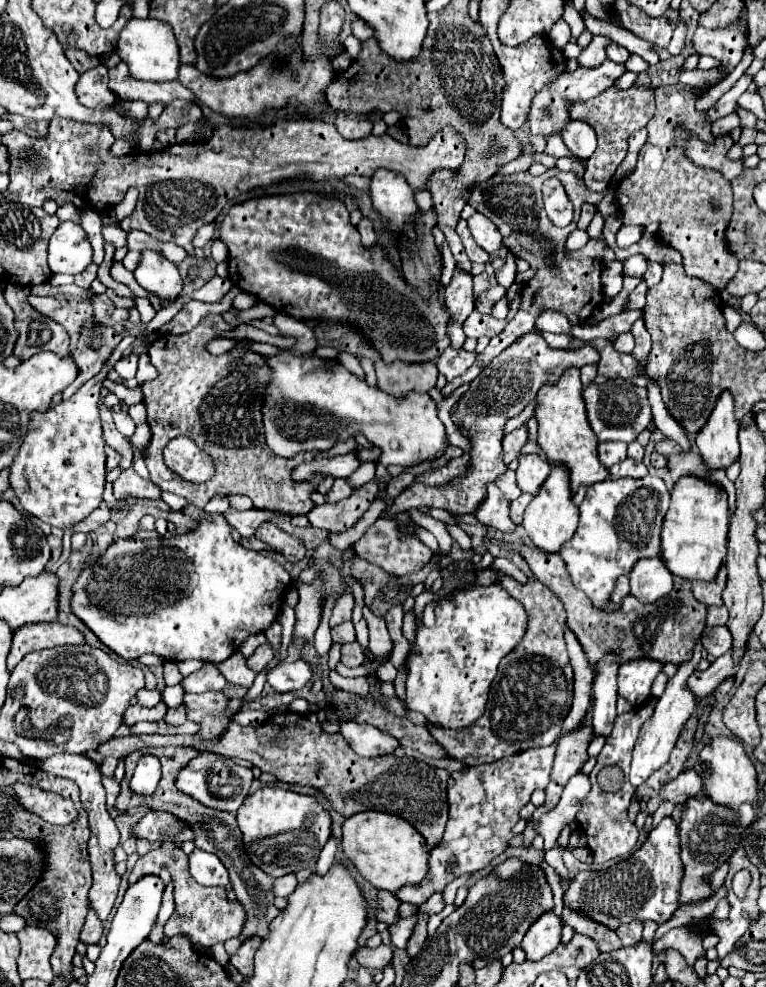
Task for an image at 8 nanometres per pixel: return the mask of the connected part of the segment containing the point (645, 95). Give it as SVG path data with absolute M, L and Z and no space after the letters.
M609 87L603 93L599 93L593 99L587 101L575 101L569 105L569 117L571 119L583 119L587 121L595 133L597 133L597 149L595 153L589 157L587 161L587 169L585 169L585 185L589 191L601 193L609 187L609 179L615 173L615 169L621 165L621 161L627 155L627 137L635 131L635 129L643 129L649 119L655 113L655 97L653 97L653 87L631 87L631 89L617 89L617 87Z

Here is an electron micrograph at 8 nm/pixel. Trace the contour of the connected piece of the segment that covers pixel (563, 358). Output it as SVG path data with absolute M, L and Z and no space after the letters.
M531 331L527 335L521 335L513 345L509 345L499 357L495 357L477 379L473 379L469 391L461 397L457 407L457 417L461 423L469 429L467 439L471 441L471 473L463 477L463 481L457 481L455 487L427 487L427 485L409 485L389 509L383 509L379 517L389 519L391 515L405 513L409 509L417 507L439 507L445 509L451 515L465 515L475 513L477 505L485 501L485 489L487 483L497 481L505 471L503 463L503 451L501 451L501 439L503 439L503 427L507 419L519 415L539 393L539 389L547 383L553 383L553 373L549 371L565 371L569 367L583 367L589 363L597 363L599 353L591 345L586 345L574 351L559 351L551 349L545 339Z

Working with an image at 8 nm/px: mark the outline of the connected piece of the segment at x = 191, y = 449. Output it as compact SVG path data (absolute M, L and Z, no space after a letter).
M175 437L167 445L165 463L191 483L203 483L213 477L213 461L189 437Z

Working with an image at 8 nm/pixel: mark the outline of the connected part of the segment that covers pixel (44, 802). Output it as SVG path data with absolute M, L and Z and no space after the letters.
M13 783L11 789L19 807L41 817L43 821L65 825L76 820L78 816L73 802L63 798L59 793L43 791L25 783Z

